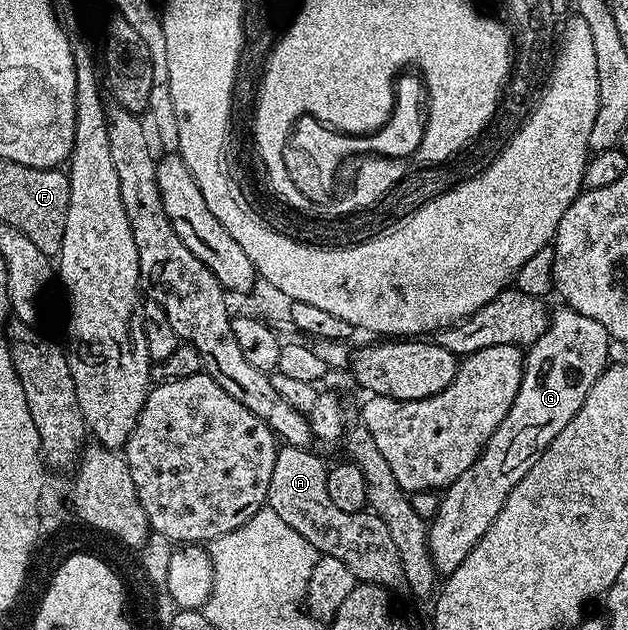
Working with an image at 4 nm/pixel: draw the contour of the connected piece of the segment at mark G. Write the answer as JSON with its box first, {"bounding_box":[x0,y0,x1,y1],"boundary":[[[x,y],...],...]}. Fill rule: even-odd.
{"bounding_box":[428,306,612,576],"boundary":[[[563,306],[561,310],[555,310],[551,314],[550,324],[544,337],[530,344],[525,352],[520,389],[516,393],[516,401],[512,401],[512,409],[508,409],[504,421],[500,421],[496,433],[492,433],[480,457],[476,457],[476,461],[472,461],[472,465],[468,465],[468,469],[464,469],[464,473],[456,477],[454,484],[445,488],[440,509],[434,518],[429,520],[428,545],[434,568],[438,570],[439,576],[451,575],[460,565],[460,561],[464,561],[464,557],[472,553],[480,537],[488,533],[492,521],[496,521],[500,509],[504,509],[504,501],[508,493],[512,493],[512,489],[520,485],[528,469],[532,469],[532,465],[536,465],[536,461],[546,452],[548,445],[556,441],[560,429],[564,429],[564,425],[568,425],[568,421],[576,417],[580,405],[584,405],[588,397],[588,389],[596,385],[600,373],[605,371],[611,362],[612,340],[604,325],[600,325],[600,321],[592,321],[592,317],[584,317],[576,313],[568,306]]]}

